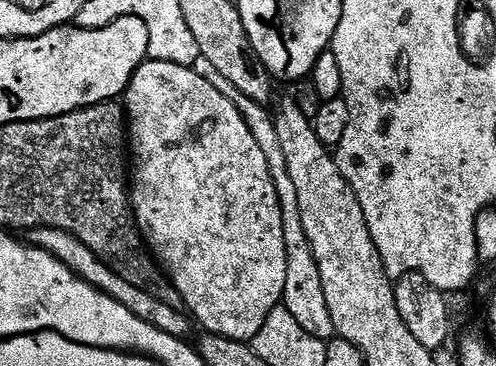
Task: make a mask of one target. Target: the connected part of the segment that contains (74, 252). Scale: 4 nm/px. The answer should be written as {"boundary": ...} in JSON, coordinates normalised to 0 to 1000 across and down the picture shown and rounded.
{"boundary":[[[83,617],[77,628],[65,631],[63,661],[79,680],[93,683],[105,705],[127,719],[139,740],[165,760],[169,770],[183,776],[194,792],[206,792],[210,803],[224,809],[240,831],[248,831],[256,852],[304,885],[304,896],[321,896],[321,907],[337,907],[337,918],[353,918],[367,929],[379,926],[383,921],[379,913],[393,902],[391,872],[373,847],[343,842],[337,831],[329,831],[329,820],[304,809],[304,798],[288,798],[272,787],[272,776],[256,776],[248,754],[216,732],[216,721],[208,721],[208,710],[200,710],[200,699],[192,699],[192,689],[183,689],[183,678],[175,678],[175,667],[167,667],[167,656],[159,656],[149,639],[137,639],[133,628],[119,623]]]}

